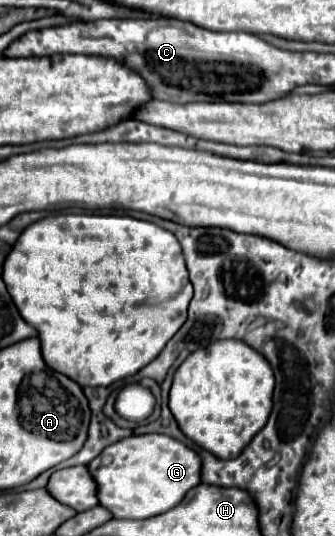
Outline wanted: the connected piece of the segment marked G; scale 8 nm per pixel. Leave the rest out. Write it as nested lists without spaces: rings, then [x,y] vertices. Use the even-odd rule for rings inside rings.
[[[132,435],[106,447],[90,465],[98,483],[100,505],[116,519],[148,519],[178,505],[186,493],[200,483],[202,459],[182,441],[160,435]]]

